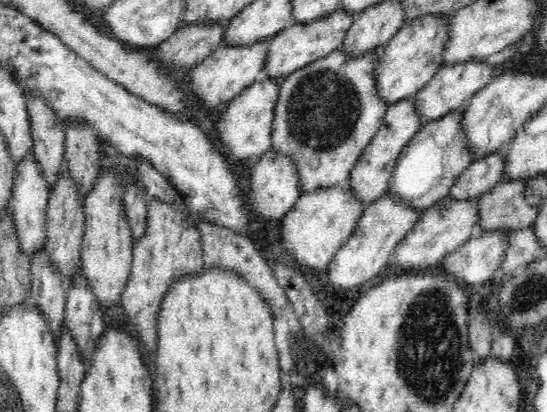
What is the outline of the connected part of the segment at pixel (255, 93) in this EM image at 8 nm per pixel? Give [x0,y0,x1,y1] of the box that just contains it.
[217,71,280,161]

